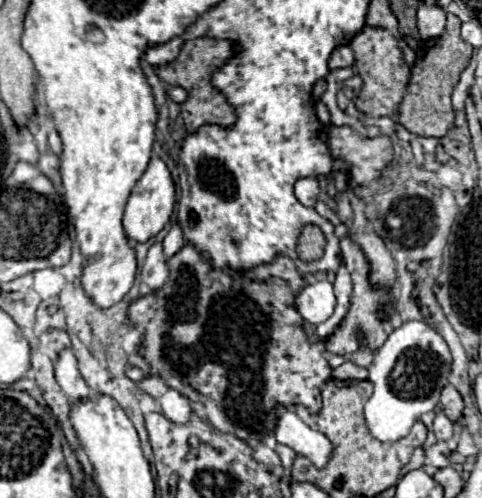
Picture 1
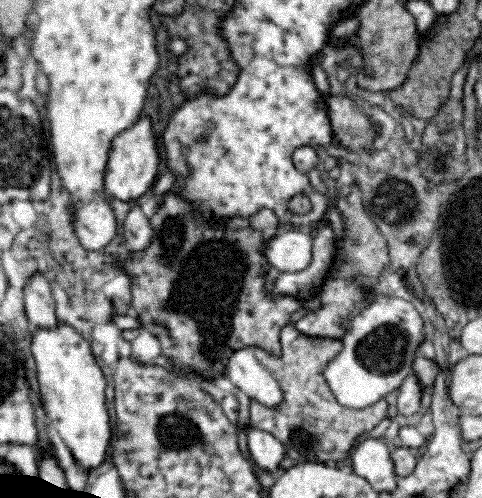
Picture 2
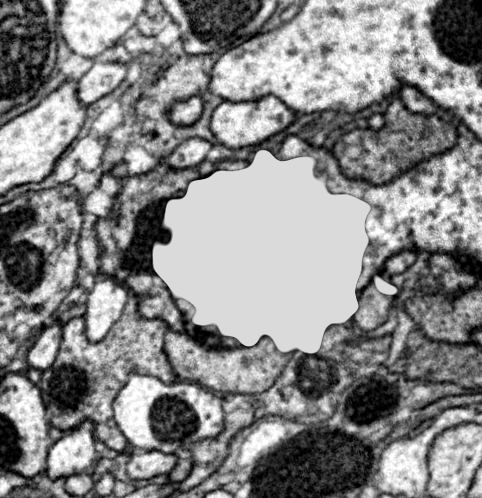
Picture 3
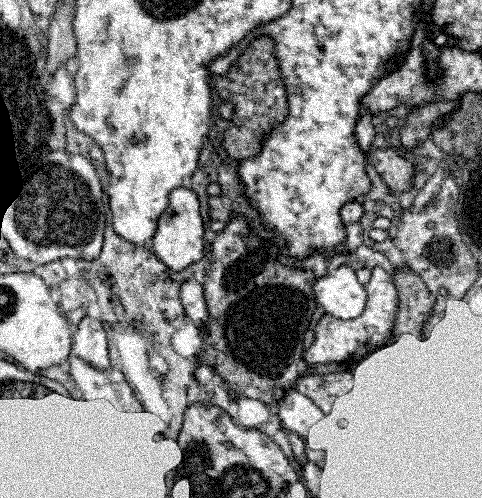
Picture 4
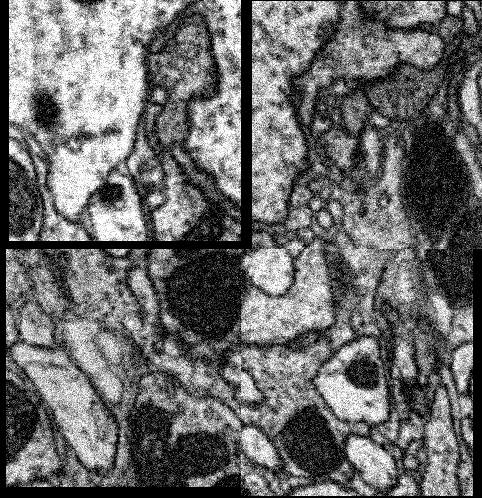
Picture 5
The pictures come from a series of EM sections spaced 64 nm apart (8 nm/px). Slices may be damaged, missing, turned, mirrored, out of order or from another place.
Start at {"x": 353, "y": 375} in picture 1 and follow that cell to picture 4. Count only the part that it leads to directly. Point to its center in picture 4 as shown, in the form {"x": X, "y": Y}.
{"x": 416, "y": 304}

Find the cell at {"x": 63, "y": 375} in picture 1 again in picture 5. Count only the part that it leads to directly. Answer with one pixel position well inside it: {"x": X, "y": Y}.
{"x": 35, "y": 327}

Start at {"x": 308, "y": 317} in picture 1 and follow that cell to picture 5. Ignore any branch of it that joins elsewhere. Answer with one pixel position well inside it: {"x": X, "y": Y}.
{"x": 269, "y": 267}

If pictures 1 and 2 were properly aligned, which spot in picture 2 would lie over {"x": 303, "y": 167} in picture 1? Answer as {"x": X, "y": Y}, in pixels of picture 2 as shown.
{"x": 307, "y": 135}

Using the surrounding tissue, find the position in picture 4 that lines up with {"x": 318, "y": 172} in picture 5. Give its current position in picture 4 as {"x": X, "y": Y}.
{"x": 367, "y": 191}

